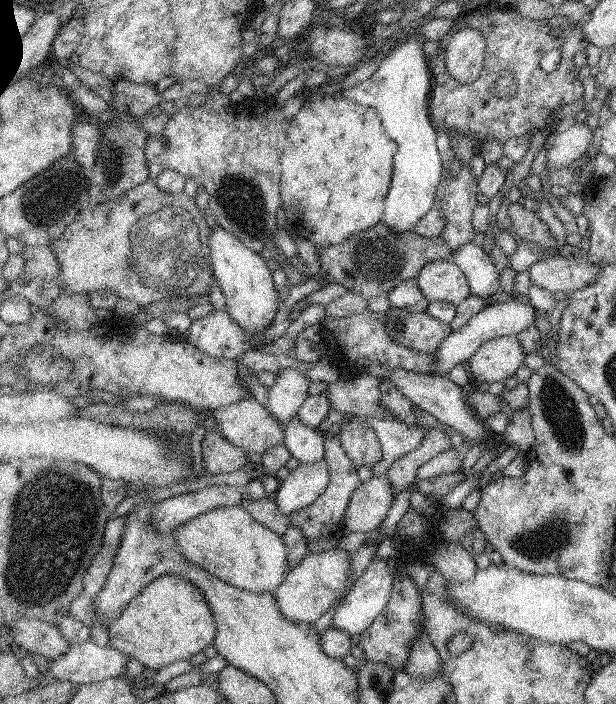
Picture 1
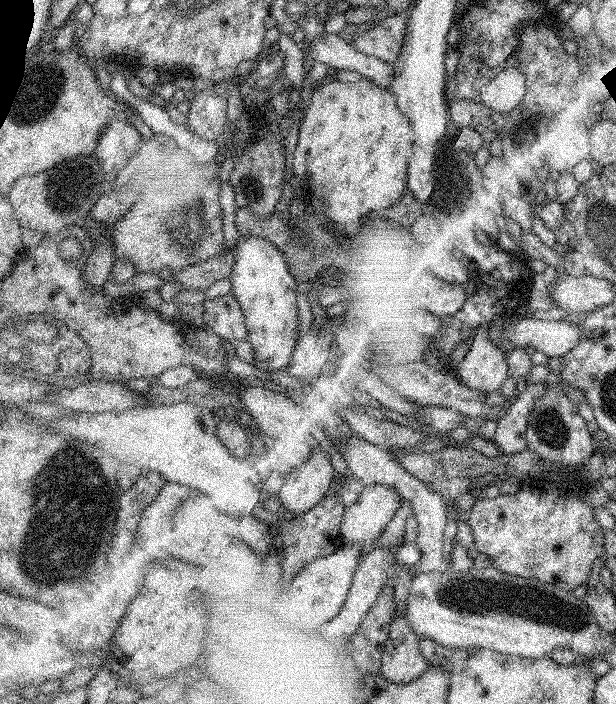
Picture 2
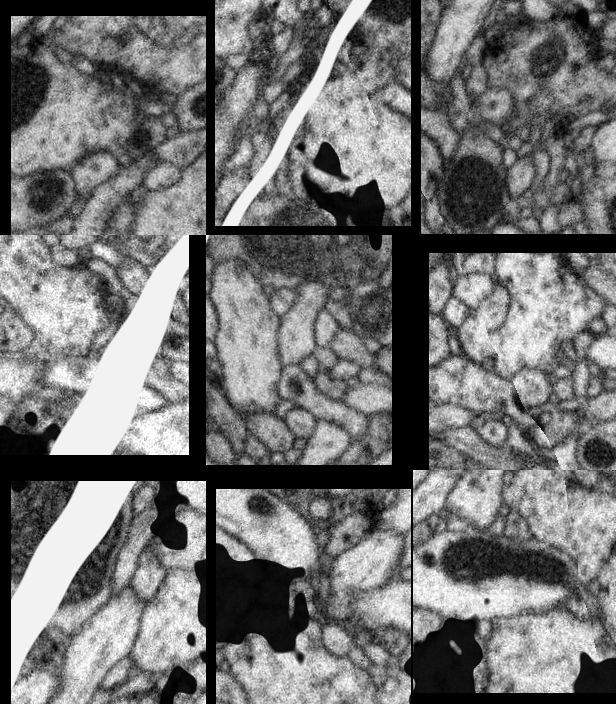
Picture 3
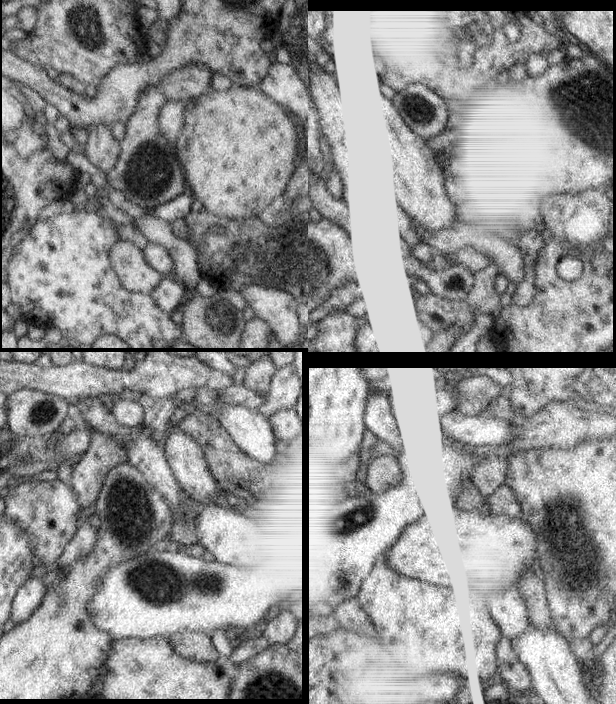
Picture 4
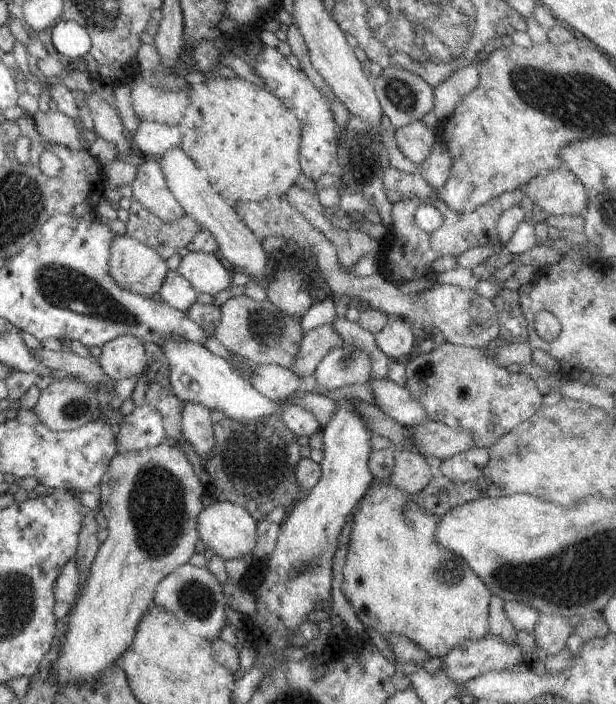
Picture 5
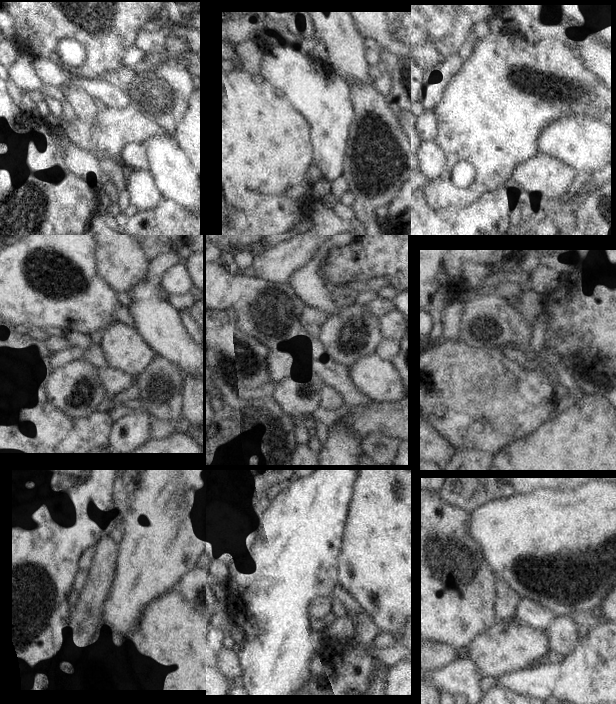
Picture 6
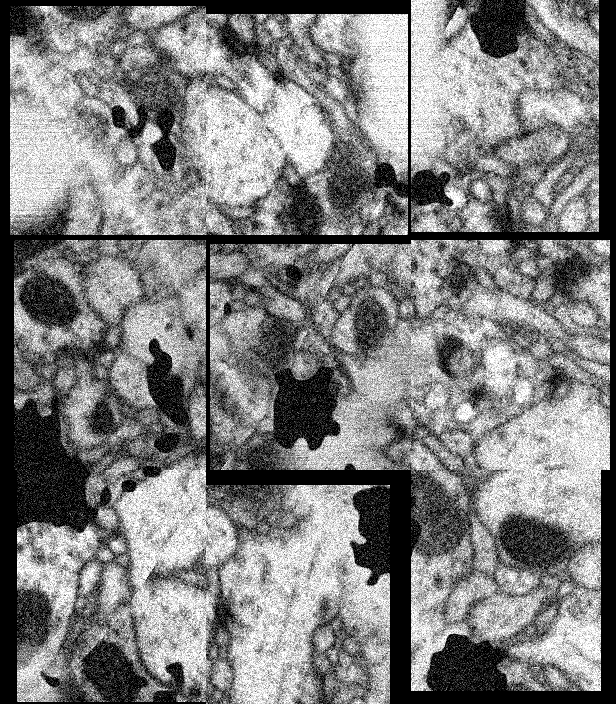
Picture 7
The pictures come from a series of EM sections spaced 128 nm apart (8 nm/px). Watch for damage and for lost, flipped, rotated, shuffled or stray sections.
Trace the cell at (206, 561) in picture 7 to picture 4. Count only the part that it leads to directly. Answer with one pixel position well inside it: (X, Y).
(235, 540)

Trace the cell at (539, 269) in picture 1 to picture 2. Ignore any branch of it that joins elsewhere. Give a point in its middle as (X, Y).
(581, 294)

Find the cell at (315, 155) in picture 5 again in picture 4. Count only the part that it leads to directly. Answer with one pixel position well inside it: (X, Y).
(281, 84)

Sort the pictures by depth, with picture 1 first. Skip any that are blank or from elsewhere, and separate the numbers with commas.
1, 2, 3, 4, 5, 6, 7

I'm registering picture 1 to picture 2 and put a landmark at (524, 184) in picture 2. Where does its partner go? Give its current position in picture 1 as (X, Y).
(538, 171)

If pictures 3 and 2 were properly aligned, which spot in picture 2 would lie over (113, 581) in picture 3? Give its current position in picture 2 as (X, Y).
(106, 559)

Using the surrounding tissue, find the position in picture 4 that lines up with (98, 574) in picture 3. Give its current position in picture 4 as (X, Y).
(551, 579)

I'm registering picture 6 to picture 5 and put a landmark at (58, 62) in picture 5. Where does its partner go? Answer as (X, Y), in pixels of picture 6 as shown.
(54, 76)

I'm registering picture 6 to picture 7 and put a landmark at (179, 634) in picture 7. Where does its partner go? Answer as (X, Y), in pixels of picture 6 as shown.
(161, 639)

